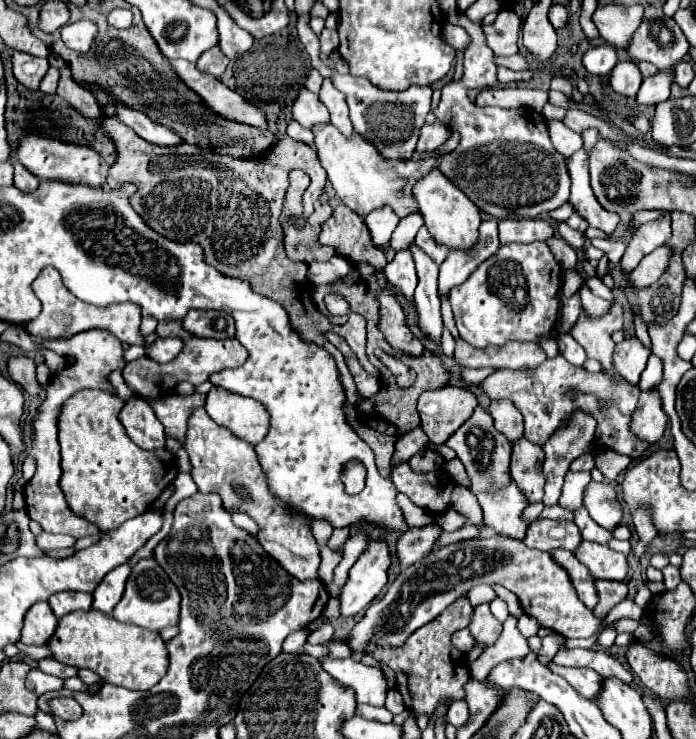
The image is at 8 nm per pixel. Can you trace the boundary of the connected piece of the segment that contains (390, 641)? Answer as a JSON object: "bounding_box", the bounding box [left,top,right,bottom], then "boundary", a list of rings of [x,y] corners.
{"bounding_box":[366,533,602,647],"boundary":[[[494,533],[446,545],[402,571],[386,595],[374,601],[366,611],[366,615],[376,615],[376,647],[402,647],[418,627],[436,619],[448,605],[480,583],[504,585],[518,595],[522,609],[536,617],[542,627],[554,629],[568,639],[592,637],[600,629],[602,619],[594,617],[594,613],[582,605],[570,575],[564,567],[554,563],[550,553],[530,549],[524,541]]]}

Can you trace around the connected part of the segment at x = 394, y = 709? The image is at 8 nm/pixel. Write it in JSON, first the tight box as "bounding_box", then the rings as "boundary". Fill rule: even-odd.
{"bounding_box":[385,688,405,716],"boundary":[[[394,688],[387,693],[385,707],[395,716],[404,711],[405,705],[399,691]]]}

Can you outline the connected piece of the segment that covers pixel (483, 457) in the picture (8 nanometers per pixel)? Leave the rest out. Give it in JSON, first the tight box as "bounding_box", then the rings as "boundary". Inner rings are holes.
{"bounding_box":[446,407,512,487],"boundary":[[[476,407],[472,417],[446,441],[446,447],[454,449],[458,459],[464,463],[466,473],[470,475],[470,481],[474,487],[490,487],[490,483],[506,483],[510,479],[510,455],[512,455],[512,443],[494,427],[494,419],[484,407]],[[482,441],[494,441],[492,451],[482,451]]]}

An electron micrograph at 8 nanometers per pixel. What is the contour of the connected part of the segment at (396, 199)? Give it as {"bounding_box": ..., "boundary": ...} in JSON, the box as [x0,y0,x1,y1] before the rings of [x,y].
{"bounding_box":[312,123,424,217],"boundary":[[[318,123],[312,127],[312,133],[318,159],[326,169],[332,187],[350,209],[358,211],[358,215],[366,217],[370,211],[382,205],[390,205],[398,217],[406,217],[418,211],[418,205],[414,203],[414,195],[410,191],[410,177],[420,175],[424,167],[422,159],[412,159],[410,163],[390,163],[378,155],[376,147],[366,141],[364,135],[352,133],[346,137],[332,123]]]}

